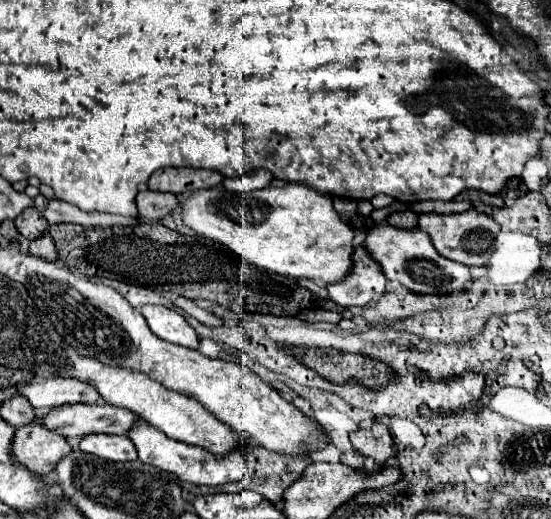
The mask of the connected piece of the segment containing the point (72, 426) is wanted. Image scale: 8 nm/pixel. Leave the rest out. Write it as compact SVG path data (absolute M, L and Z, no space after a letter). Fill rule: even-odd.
M73 404L73 406L61 406L53 412L49 412L43 418L43 424L49 430L55 430L67 438L83 438L89 434L129 434L129 428L137 424L137 416L125 408L109 406L109 404Z

